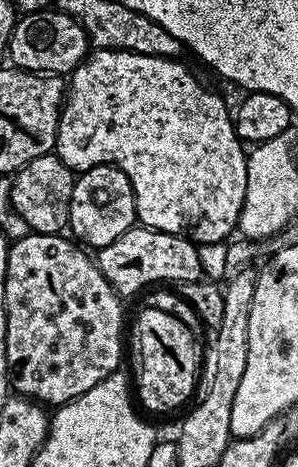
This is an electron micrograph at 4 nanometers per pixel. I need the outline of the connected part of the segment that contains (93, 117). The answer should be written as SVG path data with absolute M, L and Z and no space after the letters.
M92 50L87 58L70 72L69 90L65 95L63 114L59 117L59 132L55 138L54 154L59 156L67 167L76 173L87 171L91 167L110 165L119 167L129 177L135 194L135 213L138 222L144 227L152 227L154 231L164 231L170 235L182 235L196 244L221 243L230 240L230 235L238 228L241 209L245 201L245 189L247 188L247 156L244 144L235 131L232 112L227 112L223 99L206 91L199 84L199 79L186 67L179 63L178 58L166 59L156 55L142 55L132 51L100 51Z

